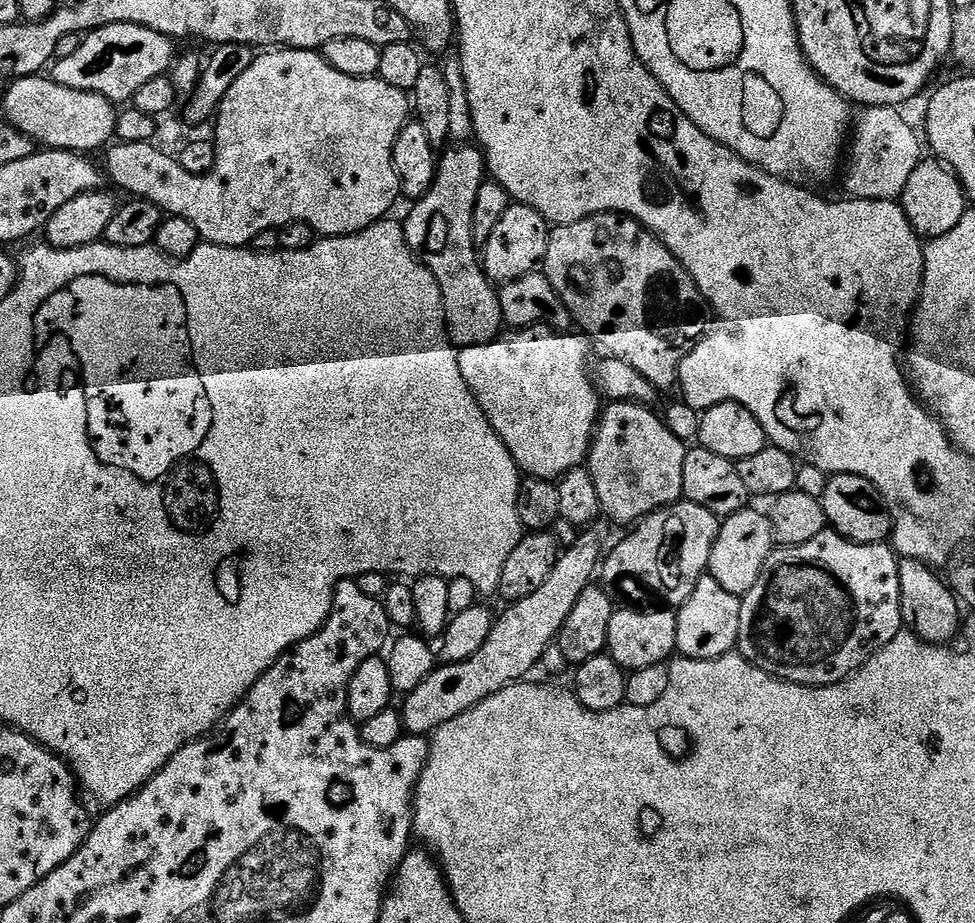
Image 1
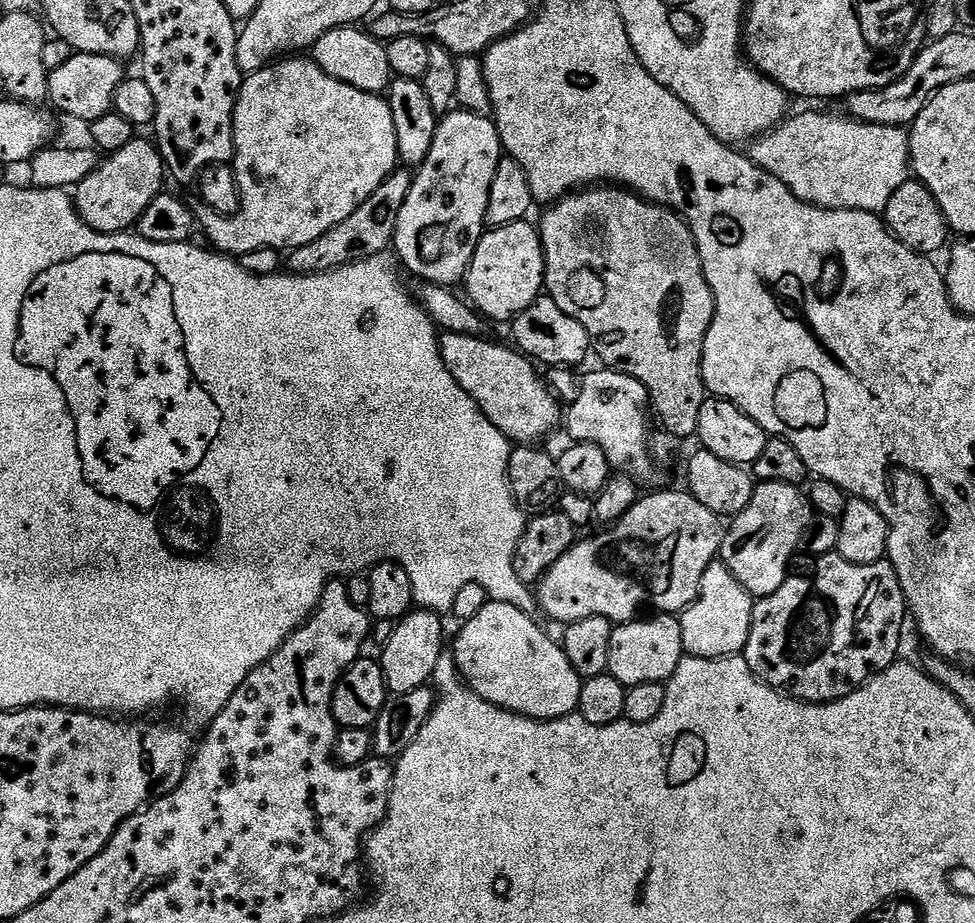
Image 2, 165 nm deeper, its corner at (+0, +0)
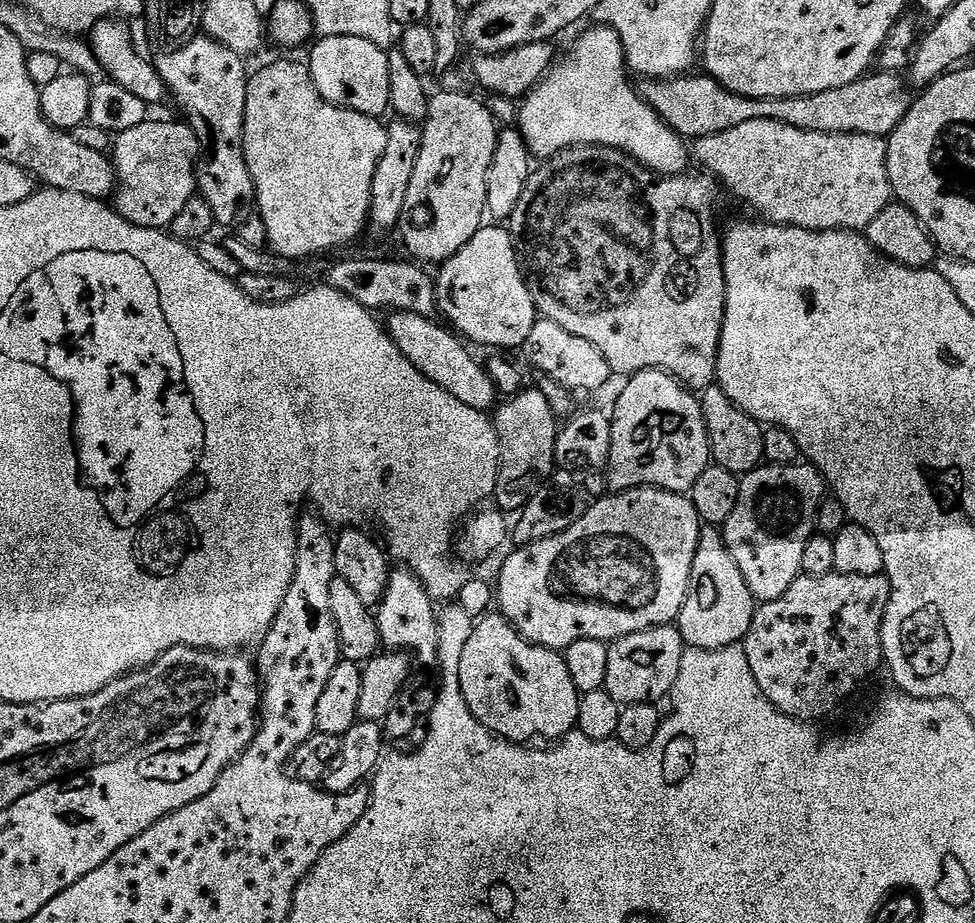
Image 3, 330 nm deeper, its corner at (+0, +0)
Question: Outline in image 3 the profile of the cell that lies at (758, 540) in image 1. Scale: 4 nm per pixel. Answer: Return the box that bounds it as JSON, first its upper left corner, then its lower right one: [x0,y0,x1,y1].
[722,462,824,601]

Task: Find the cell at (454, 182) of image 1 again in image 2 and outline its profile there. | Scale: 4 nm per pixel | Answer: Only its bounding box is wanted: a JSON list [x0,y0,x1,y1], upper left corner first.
[394,110,501,286]

